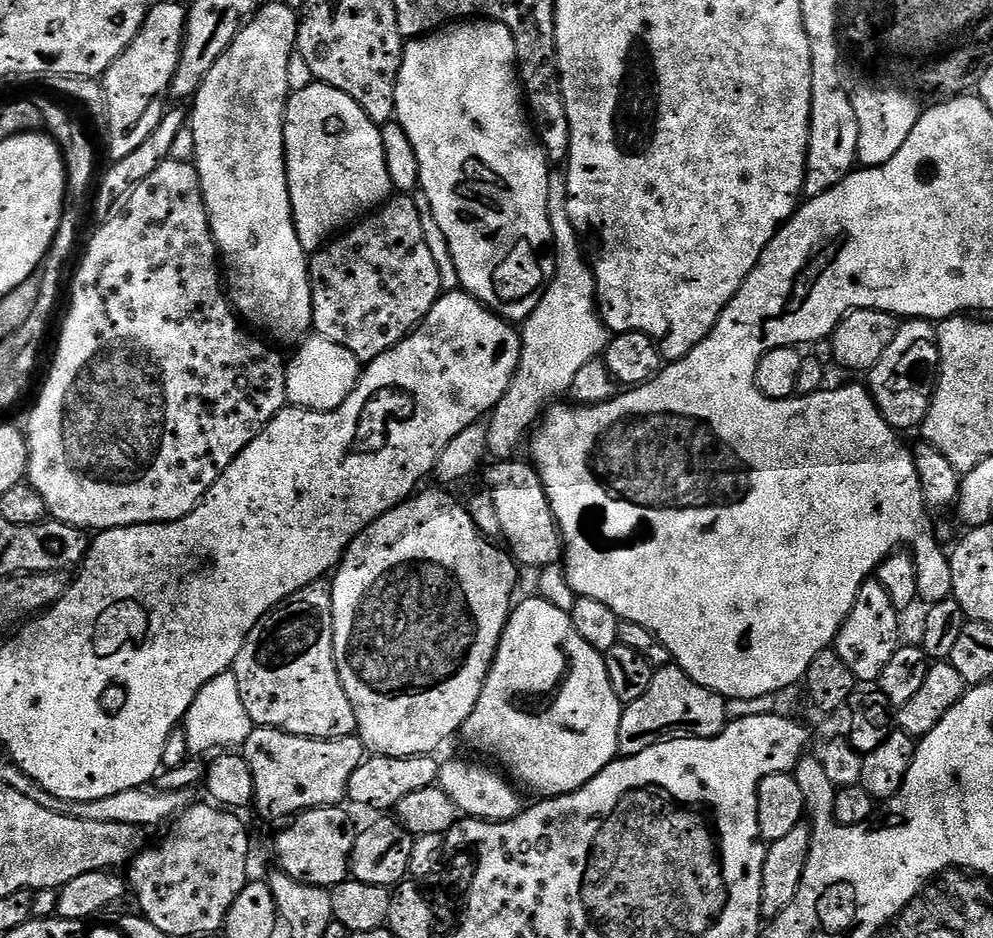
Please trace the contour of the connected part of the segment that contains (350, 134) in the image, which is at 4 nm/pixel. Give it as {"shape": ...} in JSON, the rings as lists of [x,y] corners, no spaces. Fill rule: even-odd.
{"shape":[[[313,82],[305,88],[295,89],[289,95],[284,111],[284,165],[288,167],[292,221],[298,242],[302,242],[308,254],[320,251],[357,218],[363,218],[381,207],[394,192],[386,170],[380,128],[368,117],[366,110],[350,98],[350,94],[342,94],[342,90],[334,90],[334,86],[329,84]]]}

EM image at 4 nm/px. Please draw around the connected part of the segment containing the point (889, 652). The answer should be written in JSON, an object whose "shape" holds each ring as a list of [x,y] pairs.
{"shape":[[[874,578],[868,579],[858,590],[858,598],[854,598],[854,606],[844,619],[834,641],[834,650],[846,666],[854,674],[857,682],[864,680],[879,681],[882,670],[886,670],[886,662],[894,658],[894,654],[902,647],[900,640],[901,609],[894,606],[890,594],[886,594],[886,586]]]}

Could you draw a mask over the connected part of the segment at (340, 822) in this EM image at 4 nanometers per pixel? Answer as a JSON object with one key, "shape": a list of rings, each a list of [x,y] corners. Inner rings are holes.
{"shape":[[[340,806],[335,808],[312,808],[308,812],[302,812],[299,816],[295,817],[295,819],[289,823],[292,824],[289,828],[282,829],[276,836],[276,856],[274,852],[274,860],[278,865],[279,871],[283,872],[284,875],[289,876],[290,878],[300,880],[304,884],[313,884],[316,888],[326,888],[329,890],[335,888],[337,884],[341,884],[343,880],[349,879],[350,865],[352,863],[352,851],[354,850],[354,842],[358,835],[358,827],[356,828],[355,822],[343,812],[344,810],[345,809]]]}

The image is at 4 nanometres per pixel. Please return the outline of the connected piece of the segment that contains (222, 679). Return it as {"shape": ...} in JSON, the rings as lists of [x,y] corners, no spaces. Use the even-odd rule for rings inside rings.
{"shape":[[[232,671],[218,674],[218,678],[206,682],[206,686],[198,690],[198,698],[194,698],[190,710],[184,715],[182,727],[186,734],[189,753],[192,754],[236,750],[248,741],[254,725],[252,719],[246,714],[246,706],[242,706],[242,693],[238,690],[238,678]]]}

